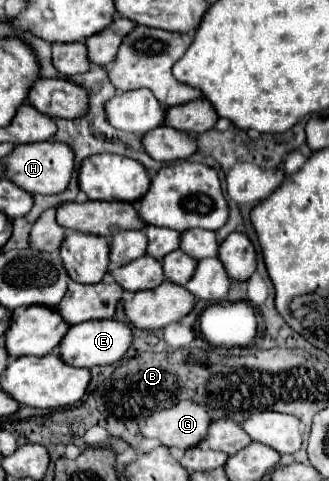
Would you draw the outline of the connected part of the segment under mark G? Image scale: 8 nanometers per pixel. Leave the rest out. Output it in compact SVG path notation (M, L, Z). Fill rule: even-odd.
M184 400L146 418L142 434L146 438L158 438L168 448L174 446L180 450L188 450L198 446L208 436L208 428L208 412L200 404Z

